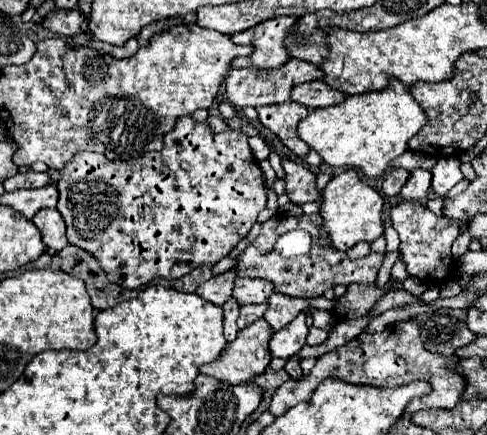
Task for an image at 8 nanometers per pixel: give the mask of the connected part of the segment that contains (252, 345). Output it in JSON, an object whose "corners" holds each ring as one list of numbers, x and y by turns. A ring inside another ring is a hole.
{"corners":[[264,319,254,321,252,325,238,331,238,337,224,347,224,353,220,353,220,357,216,361,202,365,200,373,226,381,226,383,250,383,256,375,264,373,264,369,270,365,272,355,268,351,268,343,270,343,272,335,274,335,274,329]]}

